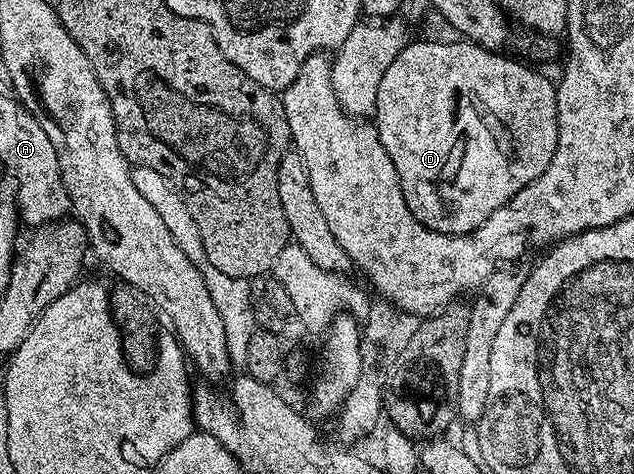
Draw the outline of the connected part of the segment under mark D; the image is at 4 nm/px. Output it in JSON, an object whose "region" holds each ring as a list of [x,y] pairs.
{"region":[[[429,39],[426,43],[411,41],[391,61],[387,73],[383,73],[383,81],[379,81],[379,93],[377,94],[377,105],[375,108],[375,126],[379,141],[383,141],[383,149],[387,149],[387,157],[395,165],[395,173],[399,173],[399,185],[403,189],[403,197],[407,201],[407,209],[417,216],[419,222],[427,229],[438,231],[444,235],[466,235],[475,230],[495,209],[507,205],[519,189],[523,189],[535,177],[551,165],[551,157],[555,157],[555,145],[559,137],[559,125],[557,124],[557,88],[554,80],[524,67],[522,60],[508,59],[508,54],[489,51],[480,47],[477,43],[468,41],[457,41],[461,43],[436,43]]]}

